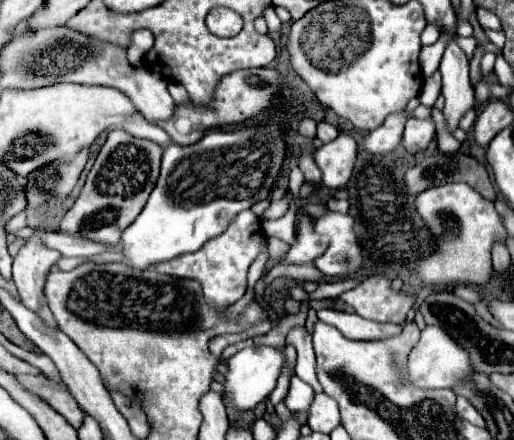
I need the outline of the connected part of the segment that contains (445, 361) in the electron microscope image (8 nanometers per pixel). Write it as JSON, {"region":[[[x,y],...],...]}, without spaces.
{"region":[[[427,326],[421,332],[421,340],[407,358],[407,370],[411,376],[411,384],[415,384],[415,388],[431,388],[431,390],[453,388],[473,372],[469,364],[469,354],[463,348],[459,348],[457,342],[451,340],[451,336],[445,334],[439,326]]]}

